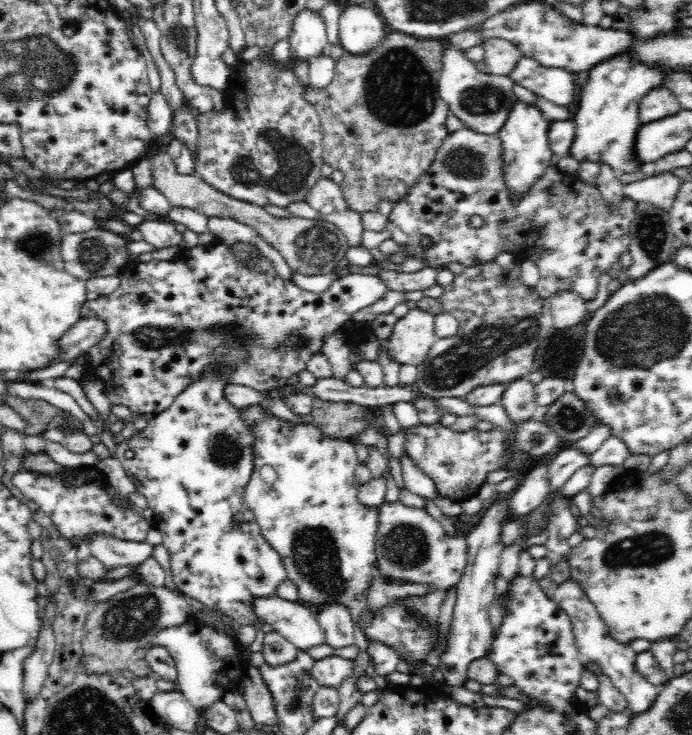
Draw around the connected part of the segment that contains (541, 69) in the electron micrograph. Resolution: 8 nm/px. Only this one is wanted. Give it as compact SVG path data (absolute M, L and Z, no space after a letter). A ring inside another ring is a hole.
M520 57L509 77L537 96L560 106L577 102L580 90L576 86L574 72L563 68L546 68L533 58Z

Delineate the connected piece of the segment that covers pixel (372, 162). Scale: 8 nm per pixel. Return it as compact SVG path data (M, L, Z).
M396 31L366 54L344 52L336 61L332 82L325 87L304 86L304 100L319 114L323 161L344 175L341 189L350 210L378 211L376 204L380 200L400 202L434 162L438 148L450 134L445 122L451 110L439 93L443 50L438 40L416 40L412 35Z

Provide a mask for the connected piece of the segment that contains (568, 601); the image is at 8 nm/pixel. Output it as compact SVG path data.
M571 577L556 586L552 599L572 621L575 643L580 656L585 660L598 663L602 673L610 677L614 687L618 688L618 691L626 698L634 715L646 712L654 704L654 700L657 700L660 687L650 684L650 681L644 679L636 671L634 664L636 664L637 652L634 652L630 645L622 644L608 634L606 623L600 618L594 603Z

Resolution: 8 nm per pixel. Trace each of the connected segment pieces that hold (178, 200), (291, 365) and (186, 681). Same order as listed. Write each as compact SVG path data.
M163 148L157 155L145 158L150 162L152 184L159 190L170 204L177 207L191 208L201 212L207 218L232 218L243 224L248 224L256 233L268 242L286 260L289 268L299 274L316 276L328 274L336 270L336 266L345 261L348 252L348 242L345 235L334 224L328 221L307 220L306 218L274 218L264 207L250 202L236 200L211 184L202 180L200 175L183 175L177 171L171 156Z
M215 242L210 243L208 246L194 246L194 248L183 249L179 256L173 260L158 260L155 259L150 262L144 263L143 261L133 261L120 275L120 287L108 296L99 296L96 300L87 301L80 310L80 318L94 317L100 320L104 319L106 322L106 336L98 342L96 346L92 346L88 353L90 362L84 366L86 375L98 375L102 378L104 383L104 391L110 404L124 405L130 408L136 415L138 414L156 414L170 408L176 396L188 388L190 382L200 380L200 376L206 375L211 371L220 371L227 376L229 384L240 384L248 388L254 388L260 392L278 389L280 386L285 386L289 378L292 376L300 375L303 370L307 370L307 363L313 355L318 355L323 352L324 338L334 334L342 325L351 323L351 316L354 312L358 312L363 308L372 306L376 300L380 300L386 292L388 287L383 279L378 279L376 275L359 275L348 273L342 278L337 278L330 288L322 294L316 292L308 292L298 288L291 280L285 280L278 275L273 263L265 258L263 255L260 258L250 260L248 266L239 264L237 256L233 254L231 248L224 244Z
M197 618L196 624L191 624L186 620L181 625L169 626L156 633L156 636L150 641L151 646L163 646L170 651L174 658L174 664L178 669L177 682L179 691L197 710L212 706L215 702L223 700L224 694L231 689L235 689L240 681L238 651L234 647L234 638L226 635L224 631L216 631L212 627Z

